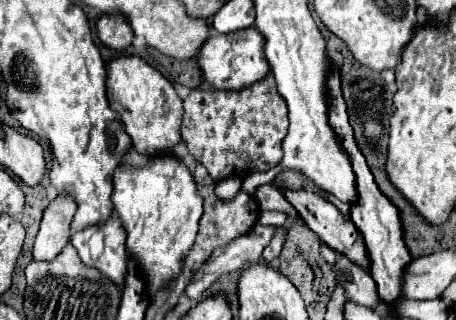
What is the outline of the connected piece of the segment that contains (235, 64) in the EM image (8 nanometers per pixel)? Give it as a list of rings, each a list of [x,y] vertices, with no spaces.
[[[256,28],[230,32],[230,34],[218,34],[218,32],[212,34],[198,50],[196,62],[202,72],[202,78],[216,90],[234,90],[250,86],[262,80],[270,70],[264,58],[264,36]]]

